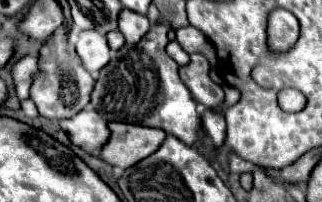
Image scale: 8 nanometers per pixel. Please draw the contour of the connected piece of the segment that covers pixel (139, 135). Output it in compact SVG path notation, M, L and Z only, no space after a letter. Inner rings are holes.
M110 122L110 142L102 146L100 156L112 166L130 168L140 160L148 158L156 152L166 140L164 130L154 130L148 126L126 124L126 122Z

